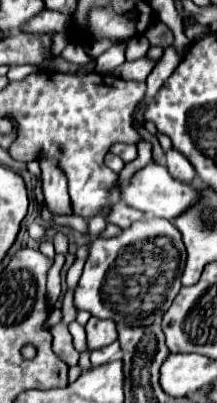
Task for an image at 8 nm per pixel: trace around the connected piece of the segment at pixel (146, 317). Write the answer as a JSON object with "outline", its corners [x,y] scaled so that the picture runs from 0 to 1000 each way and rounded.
{"outline":[[[682,541],[608,556],[525,591],[424,591],[387,675],[341,720],[350,769],[396,769],[442,789],[516,789],[590,809],[682,809],[737,799],[811,739],[829,680],[848,675],[857,620],[820,566],[756,541]]]}

